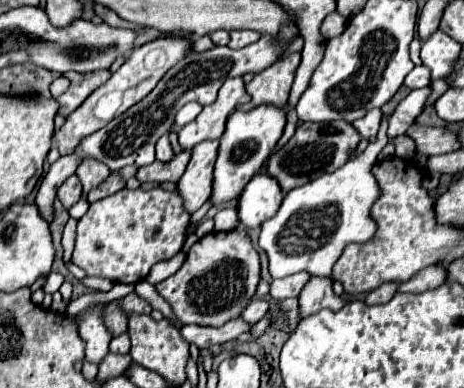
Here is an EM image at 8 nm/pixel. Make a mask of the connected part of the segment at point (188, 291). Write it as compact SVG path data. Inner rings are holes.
M212 231L204 235L200 241L196 241L186 255L184 265L170 275L166 281L156 285L156 291L170 303L174 315L182 325L194 323L194 325L208 325L208 327L222 327L230 319L238 319L246 305L256 295L256 287L260 283L260 255L252 247L250 237L246 231Z

